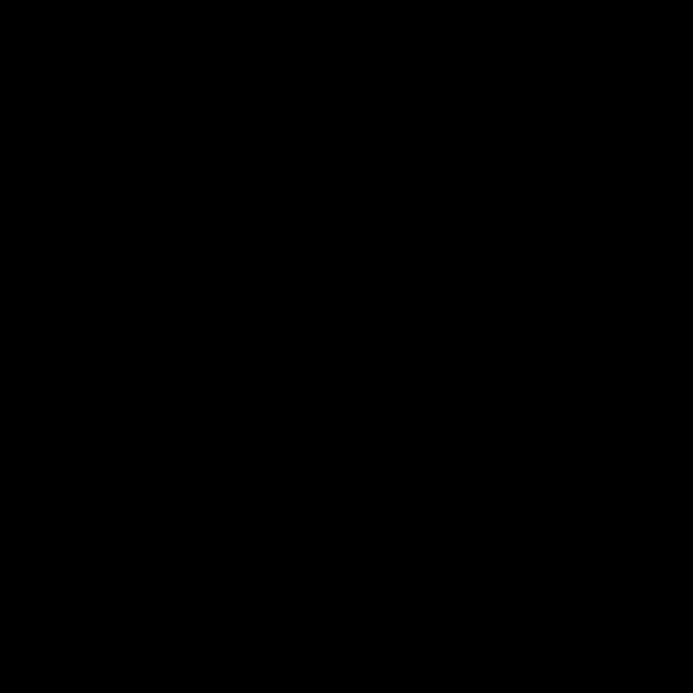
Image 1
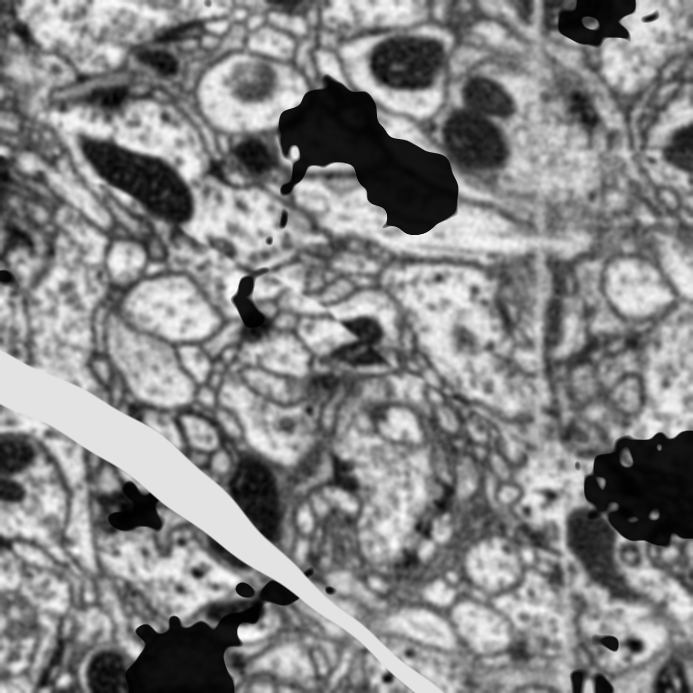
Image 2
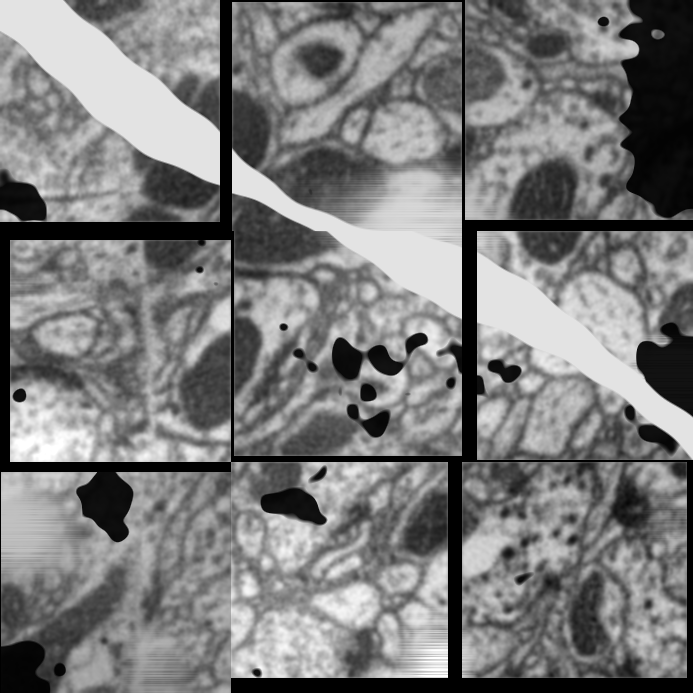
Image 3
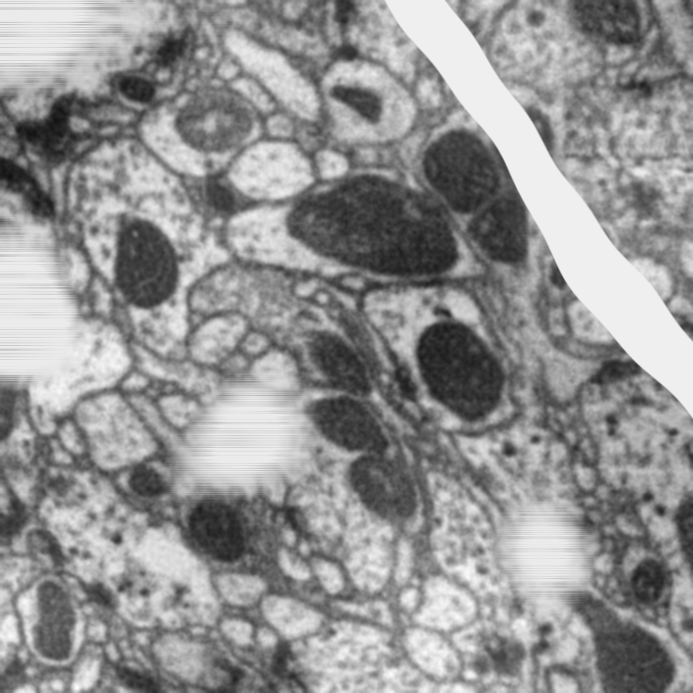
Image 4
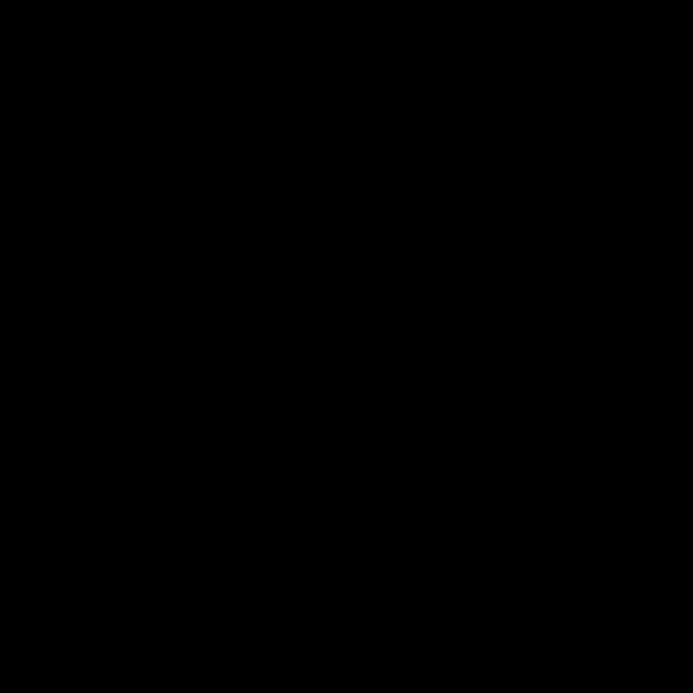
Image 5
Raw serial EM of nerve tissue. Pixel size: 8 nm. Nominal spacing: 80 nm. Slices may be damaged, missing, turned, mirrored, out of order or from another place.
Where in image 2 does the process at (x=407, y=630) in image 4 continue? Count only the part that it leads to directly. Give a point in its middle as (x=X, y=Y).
(x=482, y=632)

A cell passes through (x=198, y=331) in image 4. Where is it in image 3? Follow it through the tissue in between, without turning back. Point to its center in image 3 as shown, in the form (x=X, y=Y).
(x=432, y=339)

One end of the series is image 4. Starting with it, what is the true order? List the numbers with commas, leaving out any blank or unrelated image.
4, 3, 2

